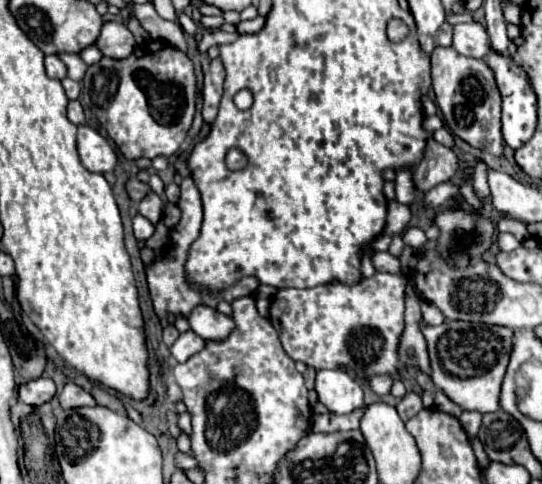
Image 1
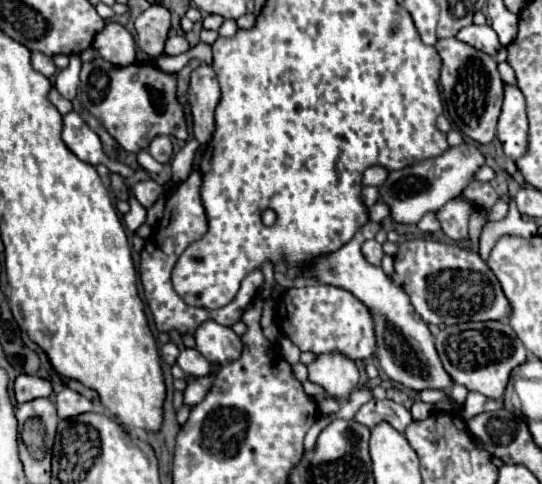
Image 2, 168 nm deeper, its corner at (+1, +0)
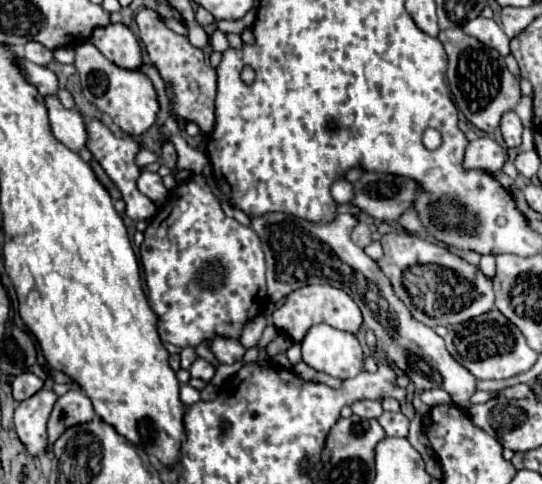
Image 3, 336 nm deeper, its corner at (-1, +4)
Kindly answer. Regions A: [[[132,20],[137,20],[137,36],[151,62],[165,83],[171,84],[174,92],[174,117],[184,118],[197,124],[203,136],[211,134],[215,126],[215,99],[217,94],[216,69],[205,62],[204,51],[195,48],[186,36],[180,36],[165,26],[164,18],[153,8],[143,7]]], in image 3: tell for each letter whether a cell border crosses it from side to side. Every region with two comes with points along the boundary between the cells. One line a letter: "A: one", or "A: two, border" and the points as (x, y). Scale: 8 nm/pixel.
A: one

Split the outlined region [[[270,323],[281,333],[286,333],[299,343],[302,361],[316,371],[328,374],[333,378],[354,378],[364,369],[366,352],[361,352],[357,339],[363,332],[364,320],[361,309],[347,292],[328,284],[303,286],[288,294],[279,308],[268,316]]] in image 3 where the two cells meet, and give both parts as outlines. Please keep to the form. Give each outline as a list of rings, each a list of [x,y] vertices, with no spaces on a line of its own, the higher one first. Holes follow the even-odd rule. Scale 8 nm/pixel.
[[[315,284],[303,286],[288,294],[286,299],[281,302],[279,308],[268,316],[270,323],[276,326],[281,333],[286,333],[293,339],[293,343],[303,342],[307,332],[313,326],[320,323],[334,327],[336,330],[343,330],[359,336],[363,332],[364,320],[361,309],[347,292],[340,288],[329,286],[328,284]]]
[[[320,323],[311,327],[303,342],[299,343],[302,361],[333,378],[354,378],[364,369],[366,355],[361,352],[357,339],[359,336],[350,332]]]

